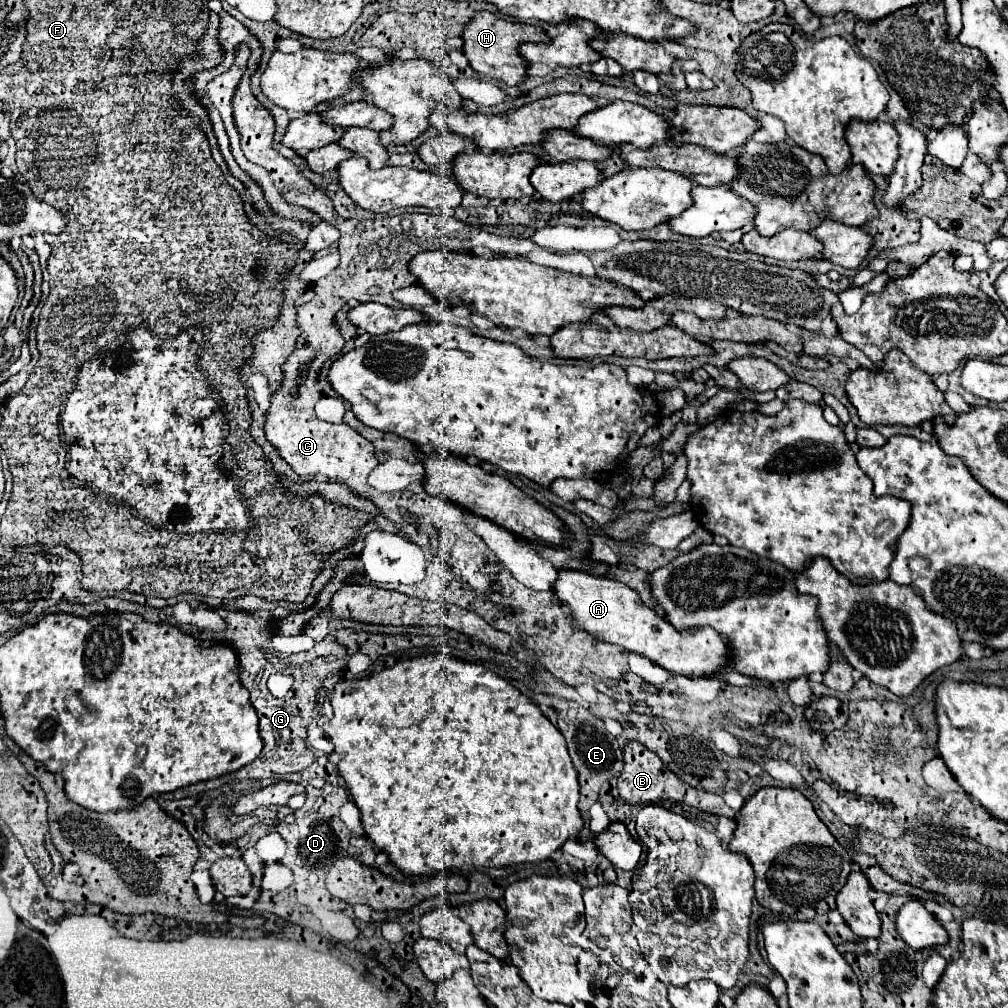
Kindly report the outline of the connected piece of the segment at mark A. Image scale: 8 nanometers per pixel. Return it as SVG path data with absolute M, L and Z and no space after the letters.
M558 570L552 592L560 604L570 606L574 622L590 636L616 644L626 652L642 654L672 674L710 676L726 666L728 646L724 646L724 638L714 628L698 628L684 634L678 632L666 618L658 616L652 608L642 606L638 592L624 582L582 570Z

